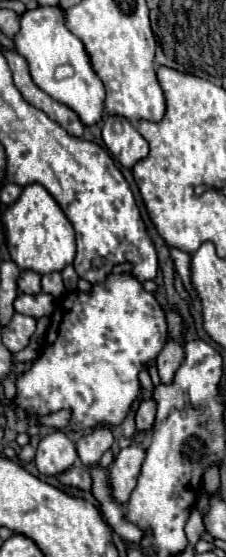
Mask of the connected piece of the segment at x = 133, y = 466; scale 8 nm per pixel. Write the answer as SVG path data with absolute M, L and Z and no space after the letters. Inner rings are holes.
M131 444L123 448L113 466L111 466L111 484L113 484L113 496L121 504L125 504L137 484L137 476L141 472L141 464L145 460L145 446L143 444Z

